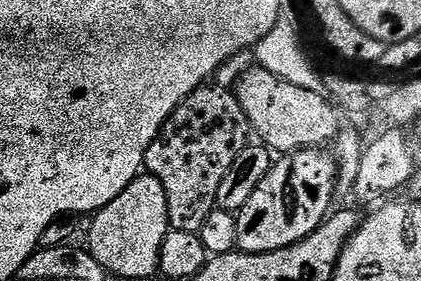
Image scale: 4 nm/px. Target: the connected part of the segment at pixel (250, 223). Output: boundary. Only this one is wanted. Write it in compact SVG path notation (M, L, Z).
M327 148L318 149L298 149L294 153L285 153L273 164L272 170L266 175L266 179L262 179L262 183L258 183L258 191L254 191L254 195L250 195L248 202L240 208L240 212L236 214L236 222L238 223L238 243L236 249L241 253L269 253L270 251L278 251L282 247L290 247L294 243L298 243L302 239L306 239L306 235L313 233L317 229L325 217L328 216L333 208L332 196L336 193L336 161L328 154Z

